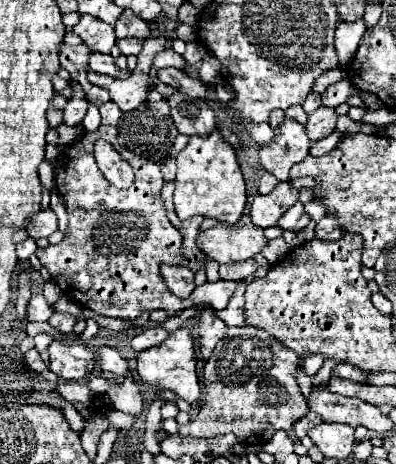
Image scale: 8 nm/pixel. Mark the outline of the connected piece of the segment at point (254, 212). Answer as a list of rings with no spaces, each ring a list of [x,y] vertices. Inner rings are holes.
[[[280,182],[270,194],[256,194],[254,196],[254,202],[250,208],[252,222],[260,228],[276,226],[278,220],[282,218],[282,214],[294,202],[298,202],[298,190],[292,188],[290,182]]]

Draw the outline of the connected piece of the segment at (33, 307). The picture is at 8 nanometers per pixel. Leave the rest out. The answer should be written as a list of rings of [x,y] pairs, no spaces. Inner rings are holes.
[[[34,294],[28,304],[28,320],[32,322],[46,322],[54,314],[54,306],[48,304],[44,294]]]

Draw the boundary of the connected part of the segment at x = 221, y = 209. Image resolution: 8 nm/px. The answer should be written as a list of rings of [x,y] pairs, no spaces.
[[[218,128],[212,130],[210,136],[192,136],[186,148],[176,152],[176,190],[174,190],[174,206],[180,220],[186,220],[194,214],[210,216],[226,224],[236,224],[242,216],[246,204],[246,188],[244,178],[236,160],[234,150],[228,142],[224,142]]]

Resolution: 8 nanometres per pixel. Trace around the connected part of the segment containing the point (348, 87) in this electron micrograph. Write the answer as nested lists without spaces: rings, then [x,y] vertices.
[[[340,80],[336,84],[332,84],[324,94],[322,94],[322,104],[324,106],[340,106],[342,102],[346,102],[352,96],[352,84],[348,80]]]

